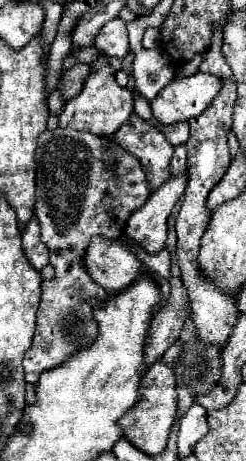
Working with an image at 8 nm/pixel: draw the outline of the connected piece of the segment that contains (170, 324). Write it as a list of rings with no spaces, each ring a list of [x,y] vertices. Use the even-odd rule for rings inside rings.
[[[170,278],[170,296],[150,324],[146,342],[146,366],[162,358],[162,354],[180,338],[182,326],[190,314],[188,292],[180,278]]]

